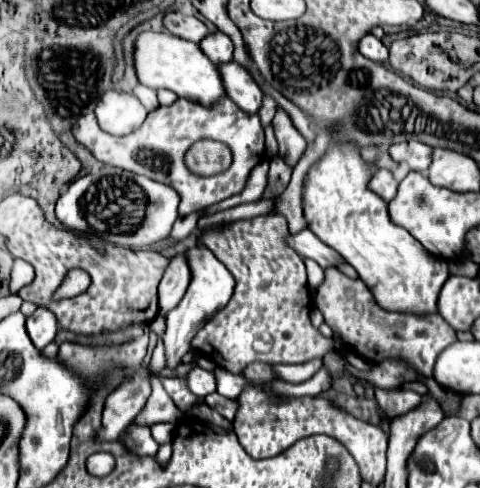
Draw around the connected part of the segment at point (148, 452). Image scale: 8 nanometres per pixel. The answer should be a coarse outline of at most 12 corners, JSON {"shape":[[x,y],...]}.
{"shape":[[131,425],[121,443],[137,457],[153,457],[159,449],[149,427]]}

